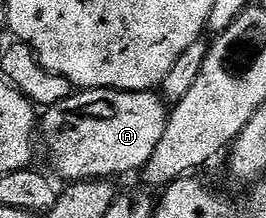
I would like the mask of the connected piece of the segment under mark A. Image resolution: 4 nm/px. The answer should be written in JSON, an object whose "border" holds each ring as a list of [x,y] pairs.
{"border":[[[88,88],[51,105],[41,116],[41,140],[47,143],[51,164],[64,176],[64,181],[116,178],[126,172],[138,173],[153,158],[169,115],[162,95],[150,92],[122,92],[116,88]]]}

